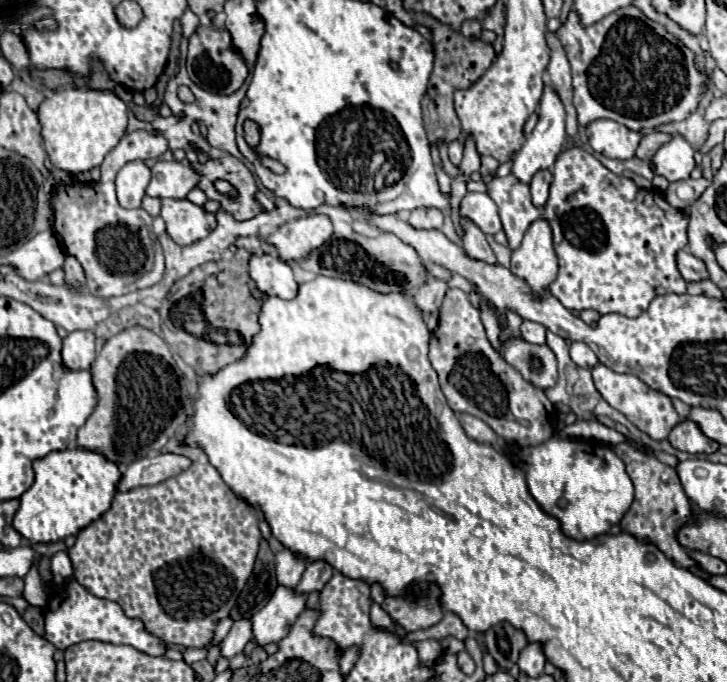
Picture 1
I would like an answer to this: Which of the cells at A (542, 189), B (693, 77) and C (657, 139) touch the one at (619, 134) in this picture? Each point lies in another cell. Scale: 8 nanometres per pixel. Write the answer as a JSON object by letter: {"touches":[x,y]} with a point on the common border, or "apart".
{"A":"apart","B":{"touches":[616,122]},"C":{"touches":[637,145]}}

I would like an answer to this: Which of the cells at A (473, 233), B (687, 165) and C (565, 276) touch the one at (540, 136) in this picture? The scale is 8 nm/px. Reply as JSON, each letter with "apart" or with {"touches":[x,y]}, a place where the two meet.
{"A":"apart","B":"apart","C":{"touches":[557,158]}}

